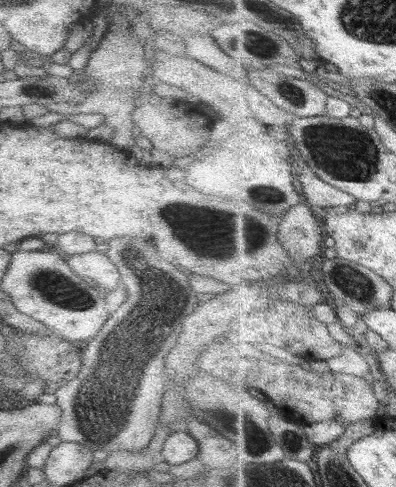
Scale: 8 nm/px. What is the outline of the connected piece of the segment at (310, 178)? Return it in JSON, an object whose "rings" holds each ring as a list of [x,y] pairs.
{"rings":[[[310,168],[301,170],[299,181],[303,188],[305,199],[311,208],[343,208],[356,202],[356,198],[339,187],[331,186],[318,177]]]}

